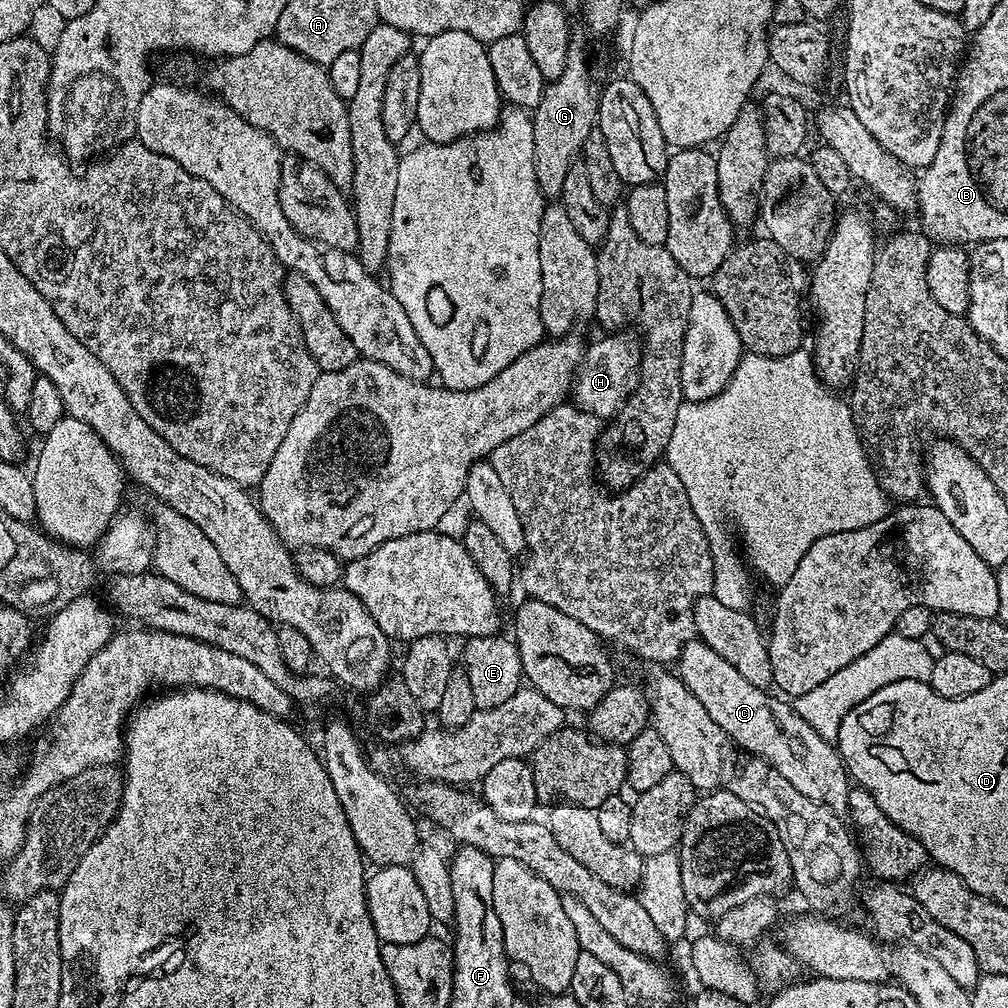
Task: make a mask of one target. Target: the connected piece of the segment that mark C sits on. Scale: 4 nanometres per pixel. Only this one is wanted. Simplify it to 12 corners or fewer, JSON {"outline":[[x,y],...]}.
{"outline":[[699,638],[680,681],[731,743],[847,813],[839,751]]}

